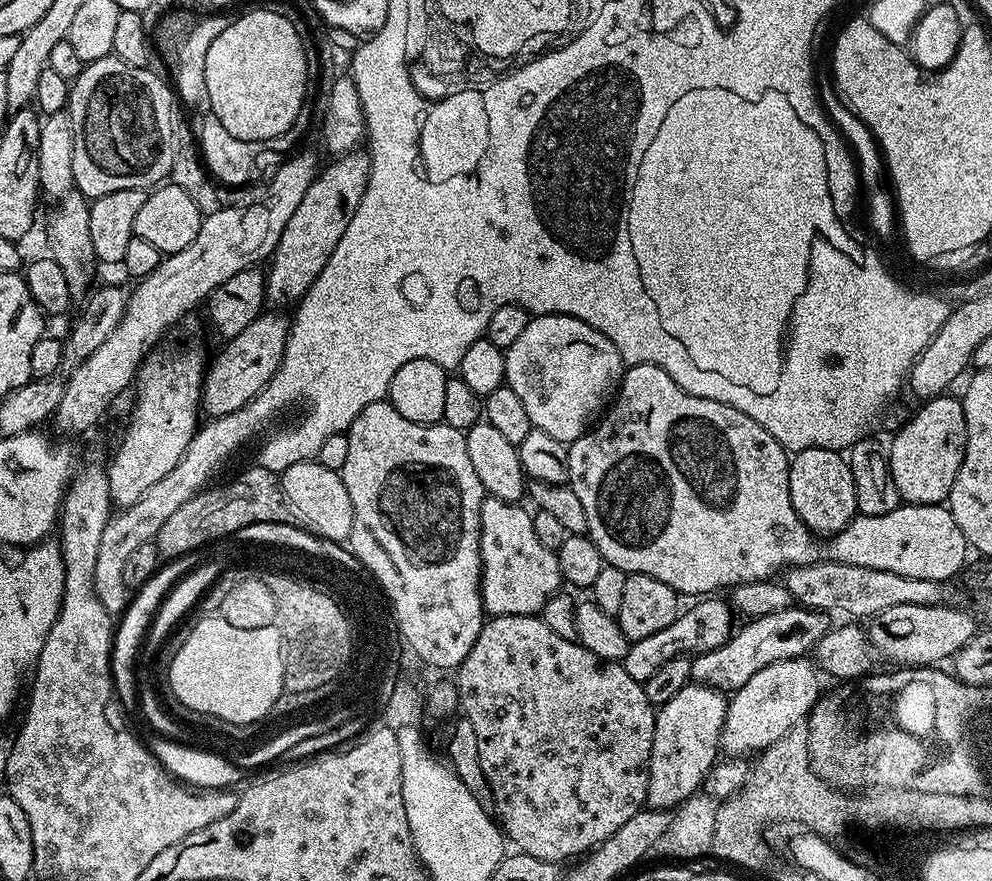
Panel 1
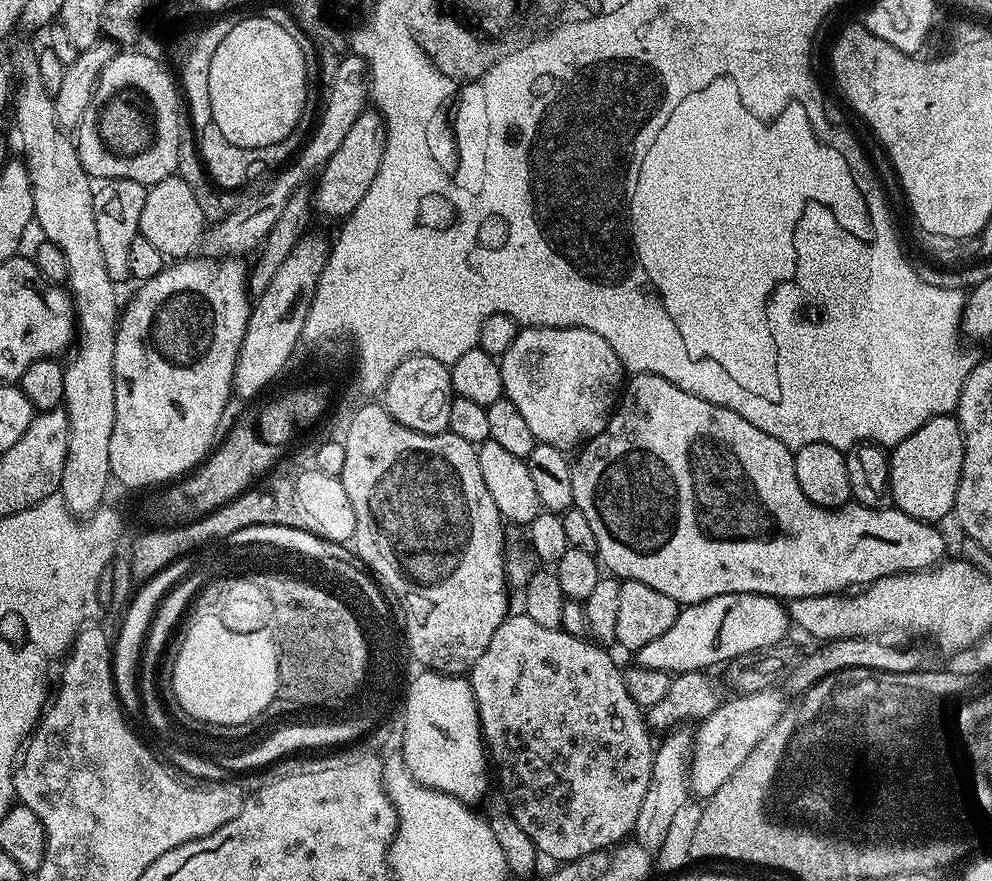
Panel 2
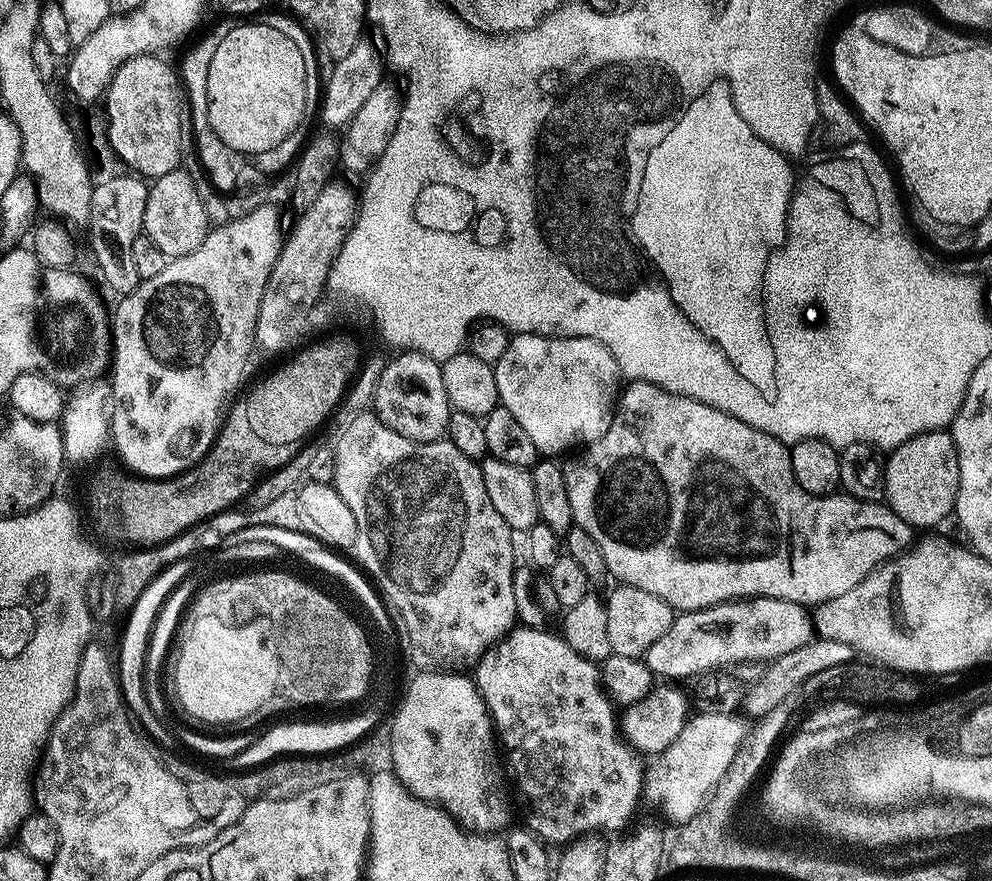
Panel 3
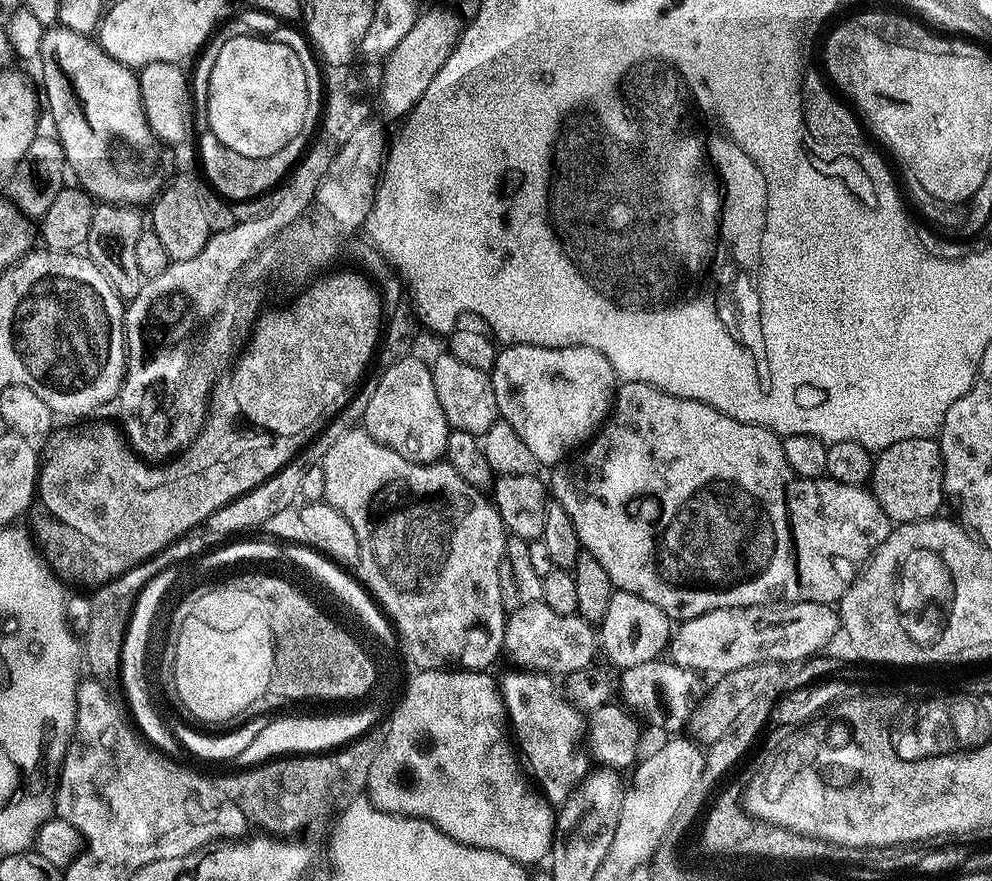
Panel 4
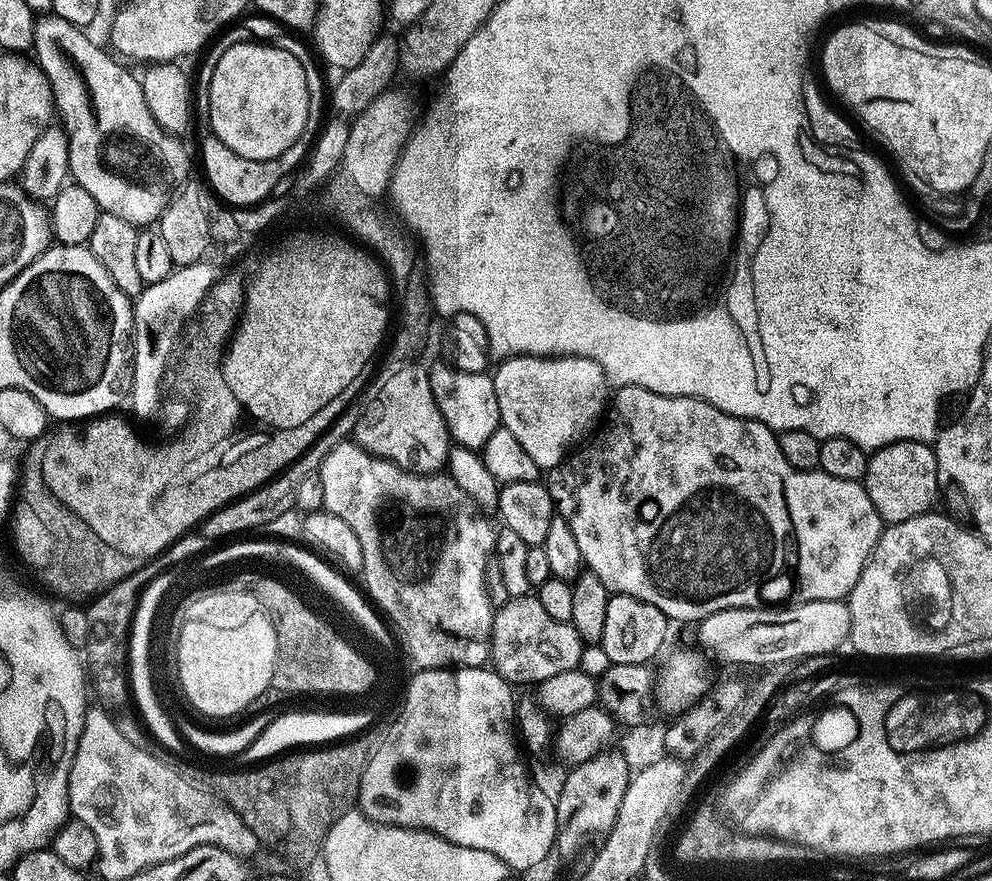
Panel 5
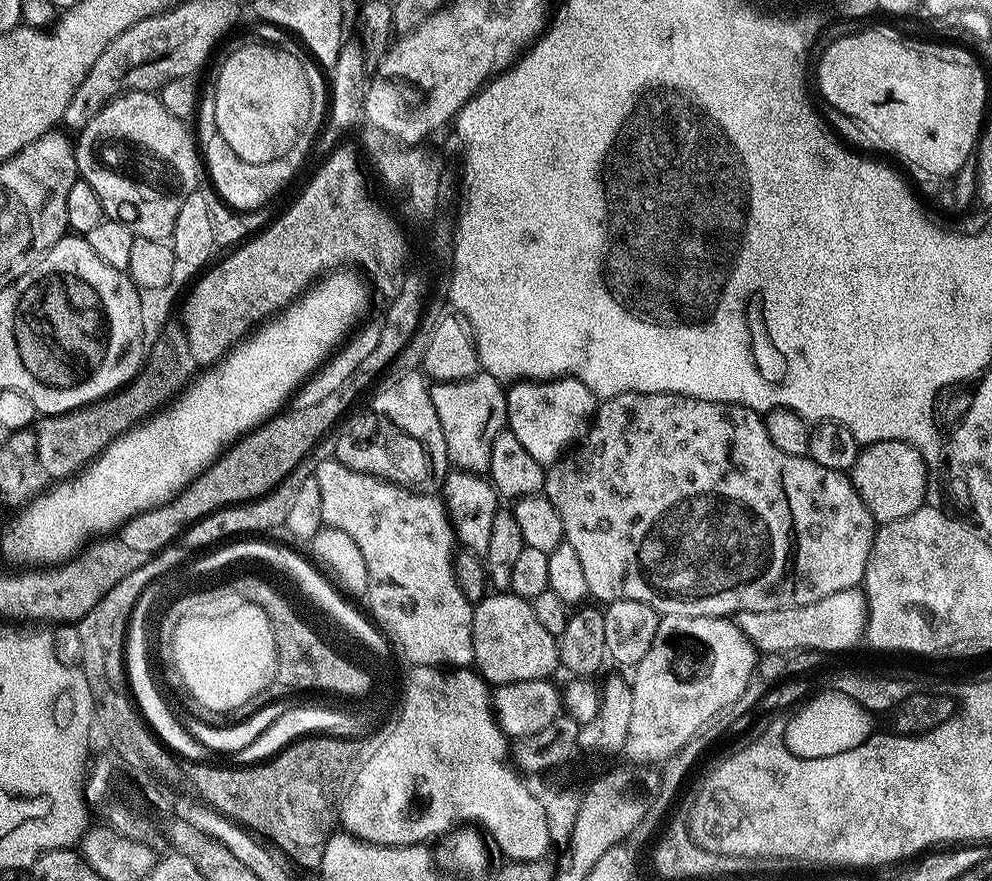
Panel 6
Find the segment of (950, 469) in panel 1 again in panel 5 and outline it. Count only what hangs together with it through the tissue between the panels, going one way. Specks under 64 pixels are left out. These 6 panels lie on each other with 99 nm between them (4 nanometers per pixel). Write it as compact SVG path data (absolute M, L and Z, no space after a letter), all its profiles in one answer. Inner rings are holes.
M900 440L877 448L869 455L868 469L863 478L866 494L874 502L881 521L885 525L906 522L915 516L922 516L933 507L936 487L942 480L942 473L936 467L936 453L927 443L918 440Z

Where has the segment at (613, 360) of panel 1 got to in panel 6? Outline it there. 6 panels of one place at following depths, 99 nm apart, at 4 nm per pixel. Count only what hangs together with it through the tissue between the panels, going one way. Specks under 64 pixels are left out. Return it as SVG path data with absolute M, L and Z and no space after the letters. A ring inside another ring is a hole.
M561 376L559 378L547 378L547 379L537 379L537 378L524 378L519 382L513 383L511 387L507 389L506 392L508 398L508 423L506 425L507 431L514 434L514 438L518 438L518 442L522 442L522 446L526 446L526 451L531 454L532 457L539 464L545 466L555 465L556 461L560 459L561 456L565 455L587 433L595 415L598 407L598 398L594 395L591 390L584 385L581 380L577 380L575 376Z

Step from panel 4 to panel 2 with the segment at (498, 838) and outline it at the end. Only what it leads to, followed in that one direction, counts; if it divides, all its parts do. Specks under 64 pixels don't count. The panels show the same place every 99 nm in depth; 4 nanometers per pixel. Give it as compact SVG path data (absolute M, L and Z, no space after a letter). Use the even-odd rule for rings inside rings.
M420 670L413 680L407 681L402 712L404 712L404 733L400 736L398 750L404 756L412 777L422 786L450 794L463 804L476 805L475 803L483 798L488 788L490 770L471 683L463 675L445 676L442 672Z

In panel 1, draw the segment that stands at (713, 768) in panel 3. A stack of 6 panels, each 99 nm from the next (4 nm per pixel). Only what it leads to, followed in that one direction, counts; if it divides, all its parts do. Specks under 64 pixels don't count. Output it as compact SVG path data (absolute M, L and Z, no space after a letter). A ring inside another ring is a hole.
M808 658L779 660L766 666L766 670L758 670L758 674L754 674L754 678L746 682L746 686L737 688L731 693L724 719L724 729L720 735L721 749L732 758L747 757L749 755L747 752L759 754L787 734L790 729L804 724L809 712L822 695L820 679L822 679L822 673L819 667Z

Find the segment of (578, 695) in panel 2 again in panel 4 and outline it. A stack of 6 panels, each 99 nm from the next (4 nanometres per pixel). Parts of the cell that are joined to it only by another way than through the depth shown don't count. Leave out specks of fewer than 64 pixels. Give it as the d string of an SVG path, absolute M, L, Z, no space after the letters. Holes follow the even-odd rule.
M520 671L524 672L508 672L498 680L506 720L509 725L512 723L510 732L518 745L519 755L540 783L542 796L552 806L558 806L566 803L572 791L588 776L590 752L586 747L586 716L567 695L564 697L560 693L559 686L548 672Z

